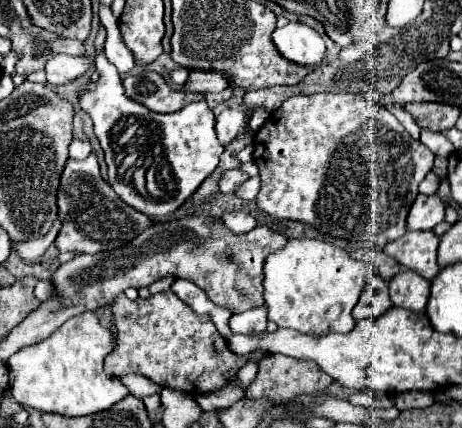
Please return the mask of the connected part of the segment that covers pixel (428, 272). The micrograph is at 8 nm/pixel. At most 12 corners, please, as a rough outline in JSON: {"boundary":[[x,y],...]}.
{"boundary":[[408,231],[384,247],[386,255],[434,279],[438,237]]}

